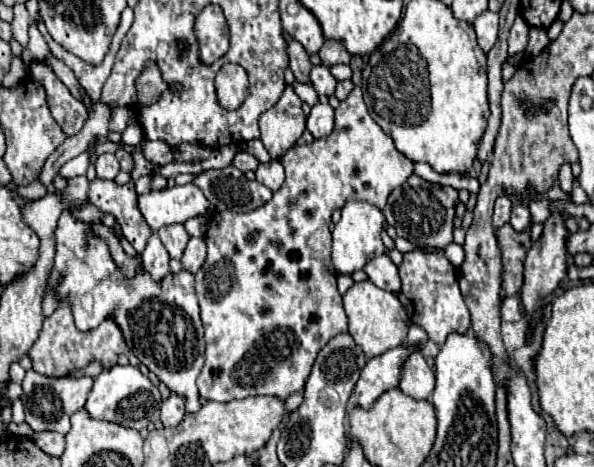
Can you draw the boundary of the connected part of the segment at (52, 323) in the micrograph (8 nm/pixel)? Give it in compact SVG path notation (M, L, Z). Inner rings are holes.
M60 302L60 306L54 310L52 316L44 318L44 326L42 332L36 340L36 344L30 350L30 358L36 364L36 372L44 374L44 376L66 376L74 370L80 370L84 366L88 366L92 360L100 360L104 364L104 368L112 368L118 360L120 354L128 352L128 346L122 338L122 330L118 330L118 324L114 322L114 318L106 318L98 328L82 334L76 326L74 326L74 318L72 318L72 310L70 306L66 306L66 302Z

